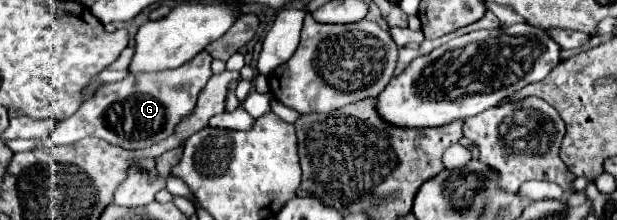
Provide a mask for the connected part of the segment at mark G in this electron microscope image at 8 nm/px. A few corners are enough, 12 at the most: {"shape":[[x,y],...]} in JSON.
{"shape":[[183,68],[99,84],[41,142],[103,138],[149,148],[187,118],[211,78]]}

